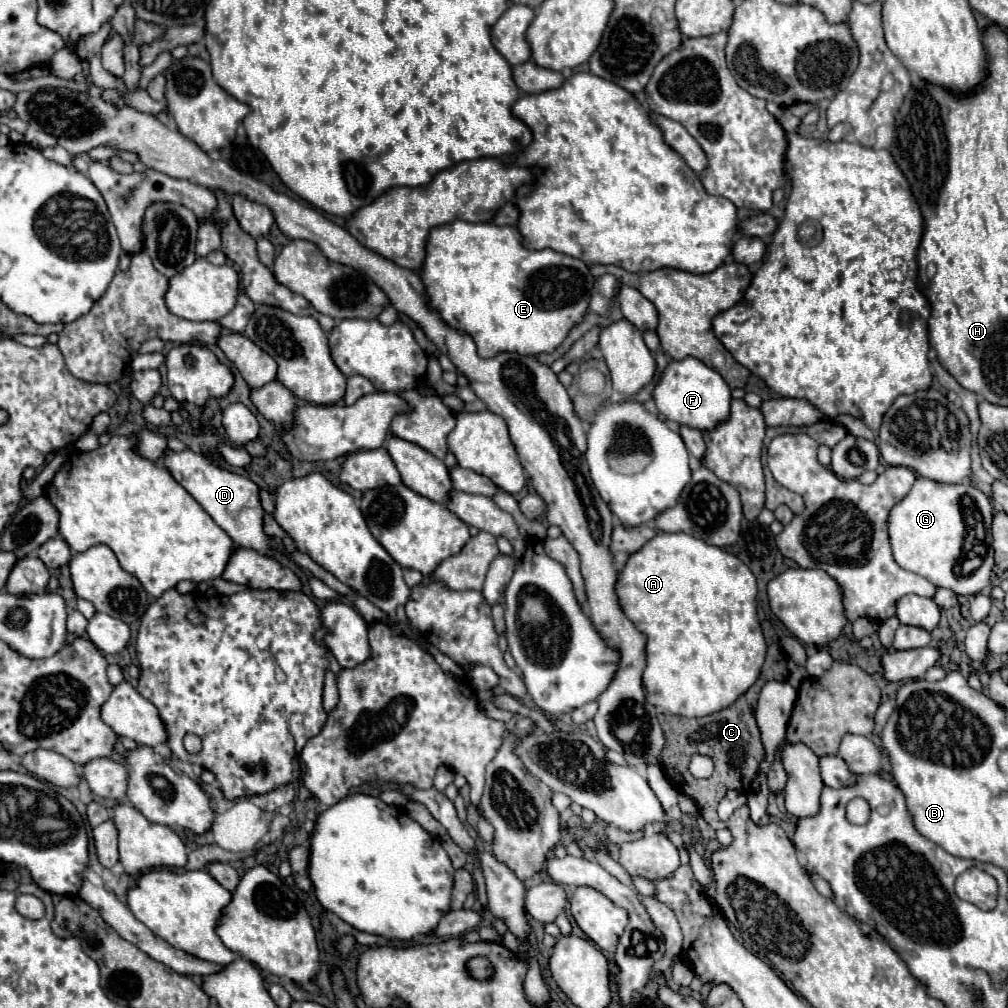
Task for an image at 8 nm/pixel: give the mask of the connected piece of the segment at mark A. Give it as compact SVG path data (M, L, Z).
M657 533L653 539L649 539L639 551L631 553L627 559L625 569L619 573L619 579L615 583L615 593L619 599L619 605L623 609L623 613L627 615L627 619L633 621L633 625L647 637L647 645L645 645L645 657L647 657L647 667L643 671L643 687L645 687L645 695L647 701L659 709L663 709L665 713L673 713L673 715L683 715L683 717L705 717L713 711L721 711L725 707L729 707L729 703L733 703L739 695L743 695L757 679L757 675L761 673L761 665L765 661L765 639L759 627L759 619L757 619L757 583L755 583L755 575L749 571L749 567L739 561L735 555L707 545L703 539L697 539L693 535L687 533Z

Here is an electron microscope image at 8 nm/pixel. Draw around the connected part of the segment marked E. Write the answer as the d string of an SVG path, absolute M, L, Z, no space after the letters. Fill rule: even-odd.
M459 219L429 231L425 261L419 269L419 277L425 283L429 307L437 311L449 327L469 335L477 345L477 353L485 359L507 351L519 355L539 355L559 347L569 329L583 319L589 305L589 291L593 289L595 281L595 277L589 275L587 263L581 259L557 253L553 249L525 249L515 227L467 223Z

